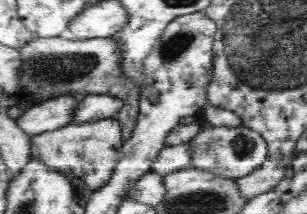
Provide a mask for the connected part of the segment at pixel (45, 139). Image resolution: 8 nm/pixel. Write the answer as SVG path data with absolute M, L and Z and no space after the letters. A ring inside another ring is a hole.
M117 117L66 125L62 129L33 136L32 158L38 157L46 164L70 177L79 177L91 190L100 189L114 175L116 163L121 159L121 124Z

